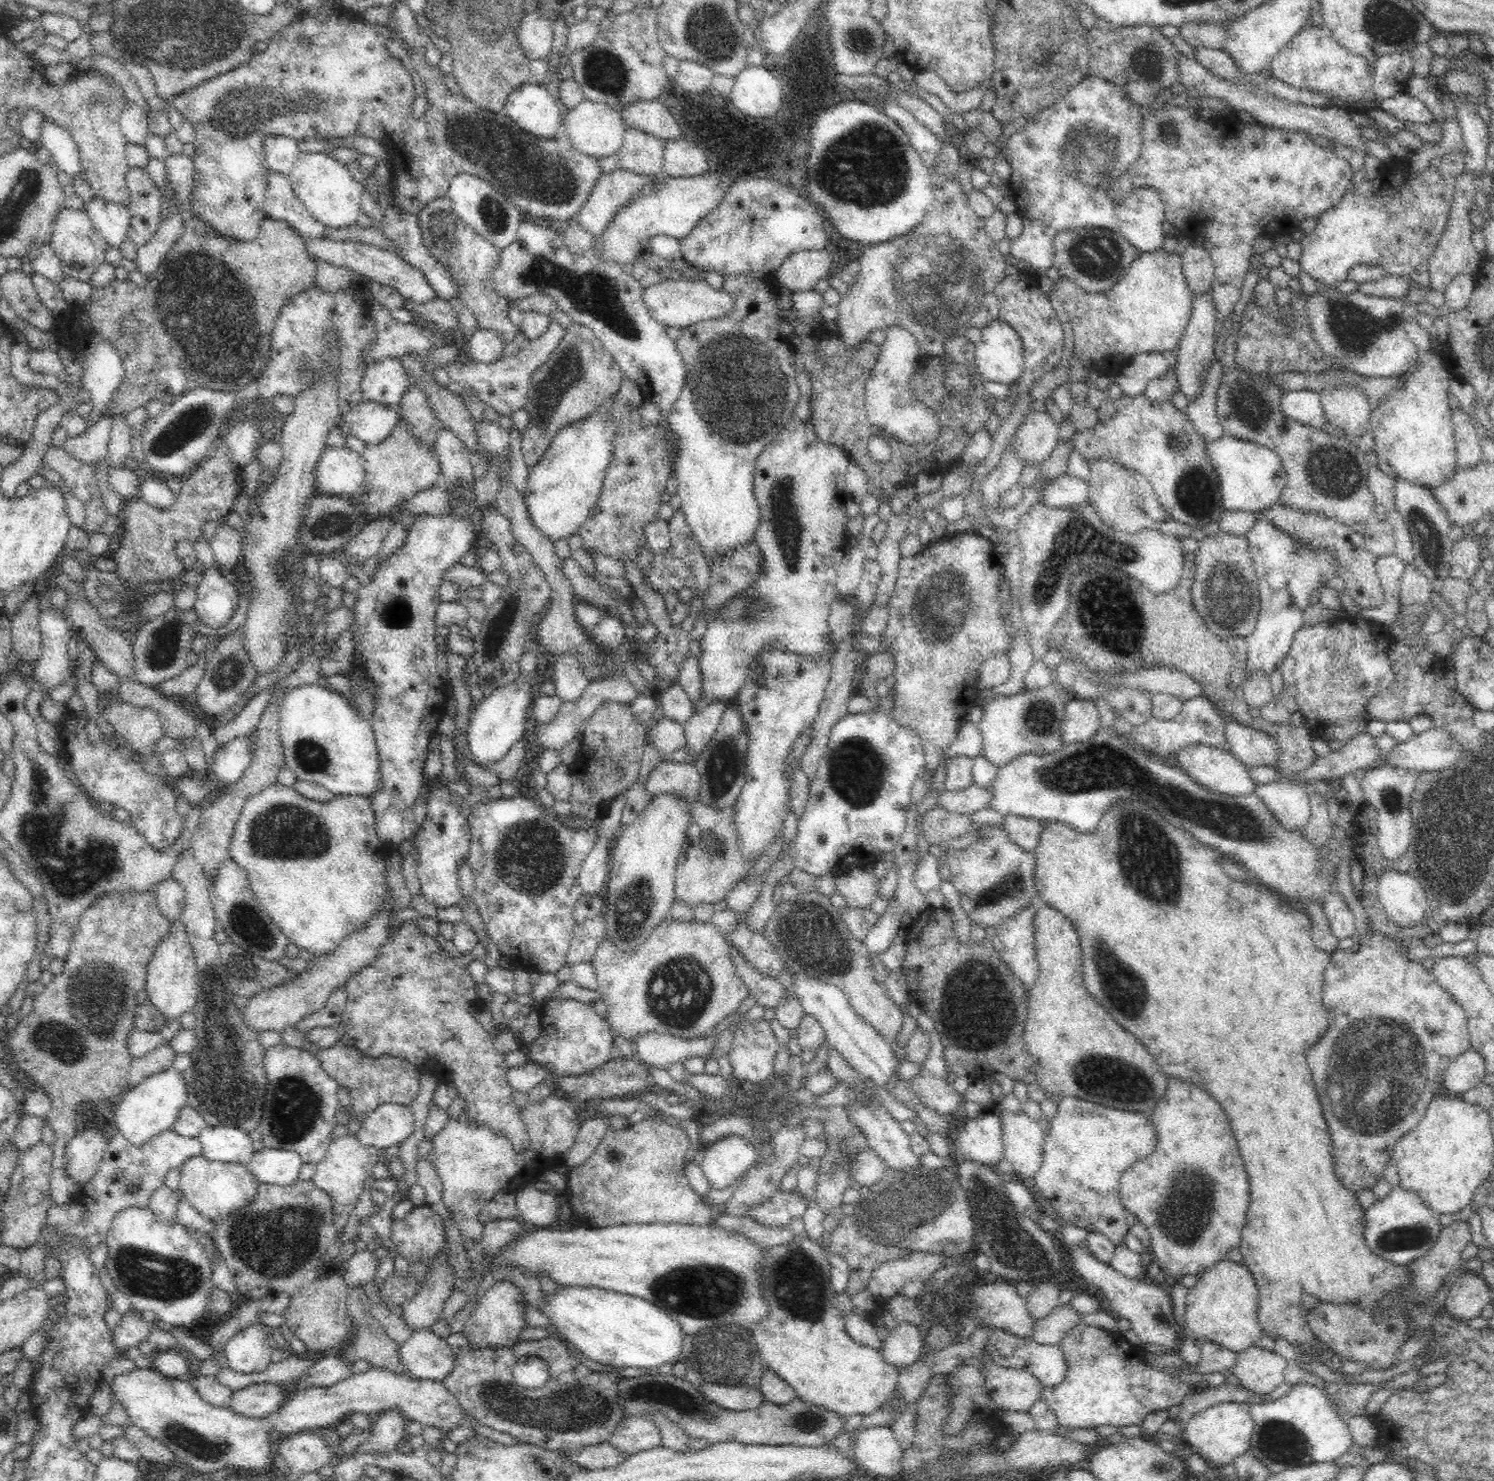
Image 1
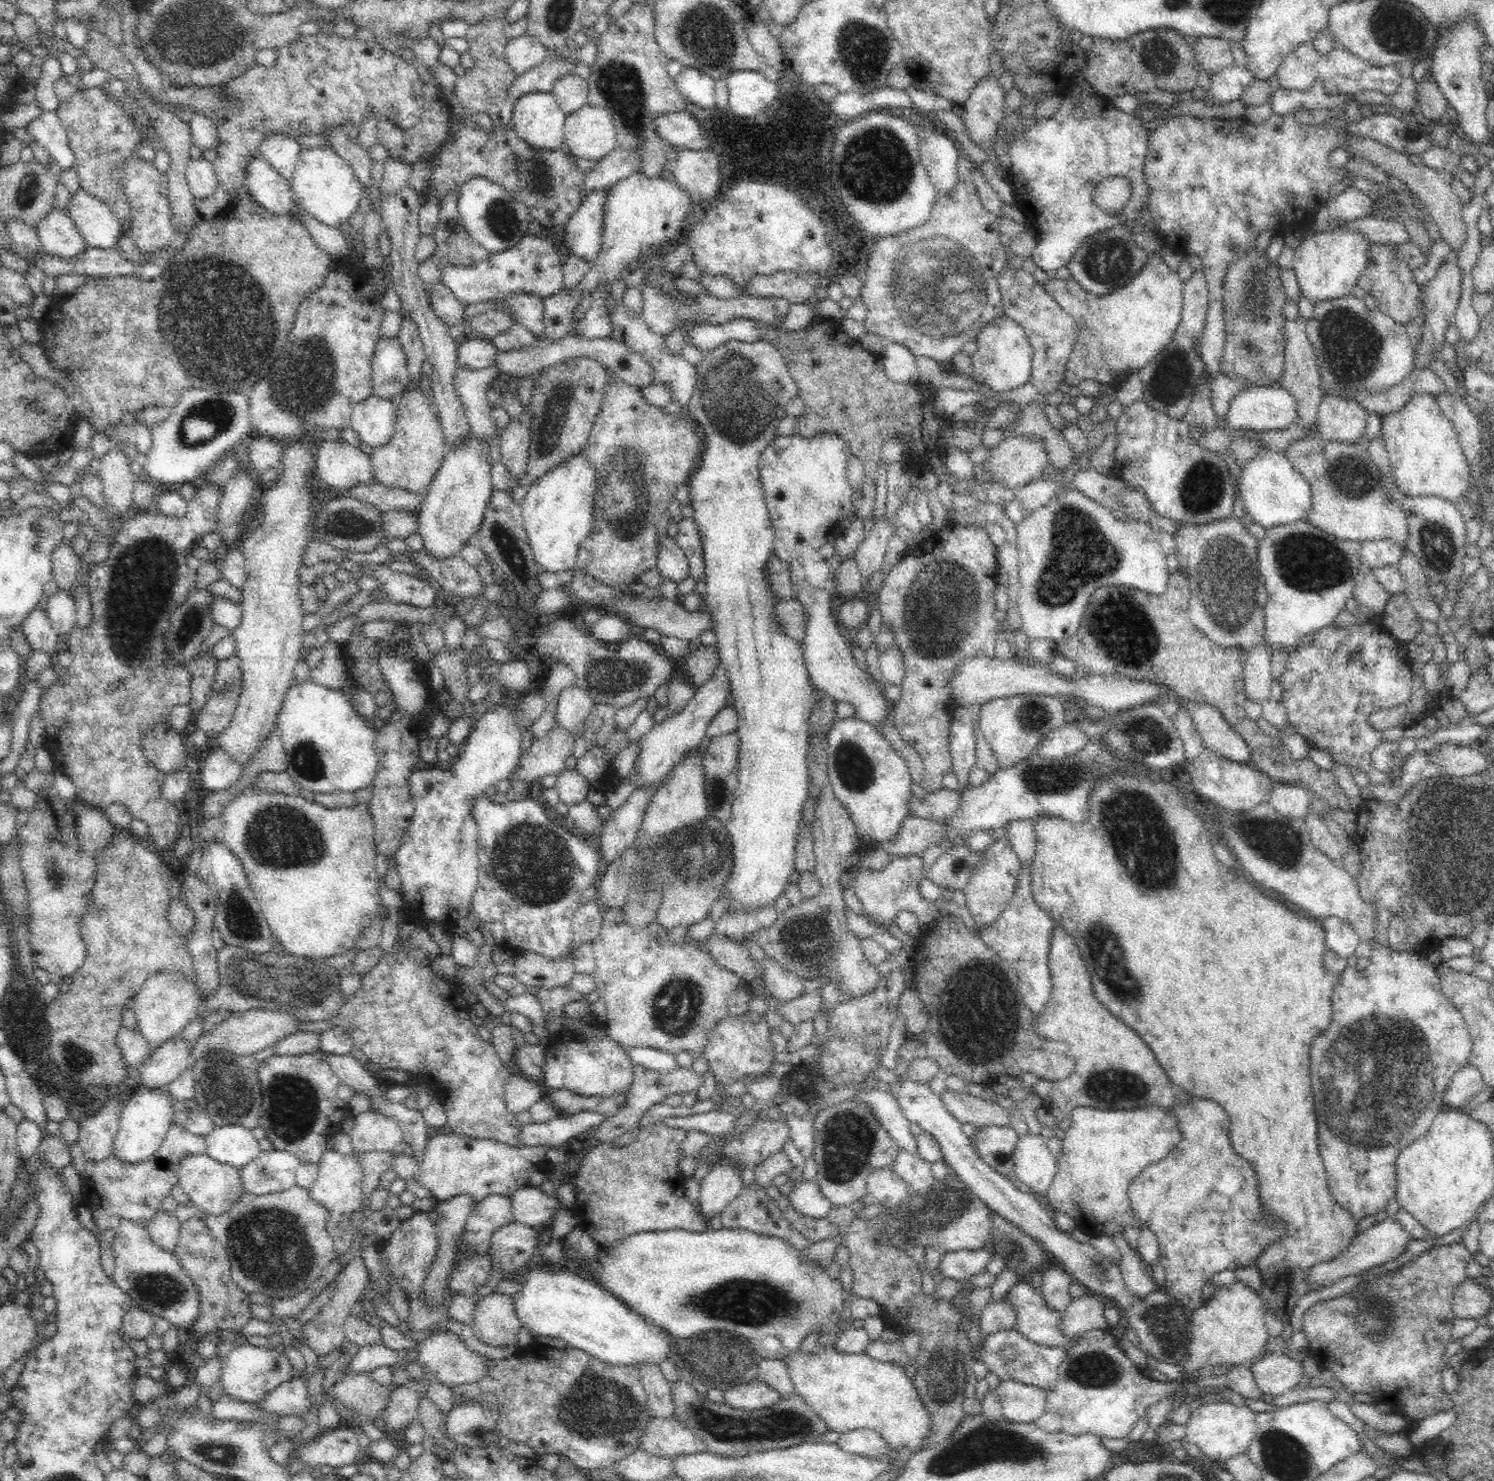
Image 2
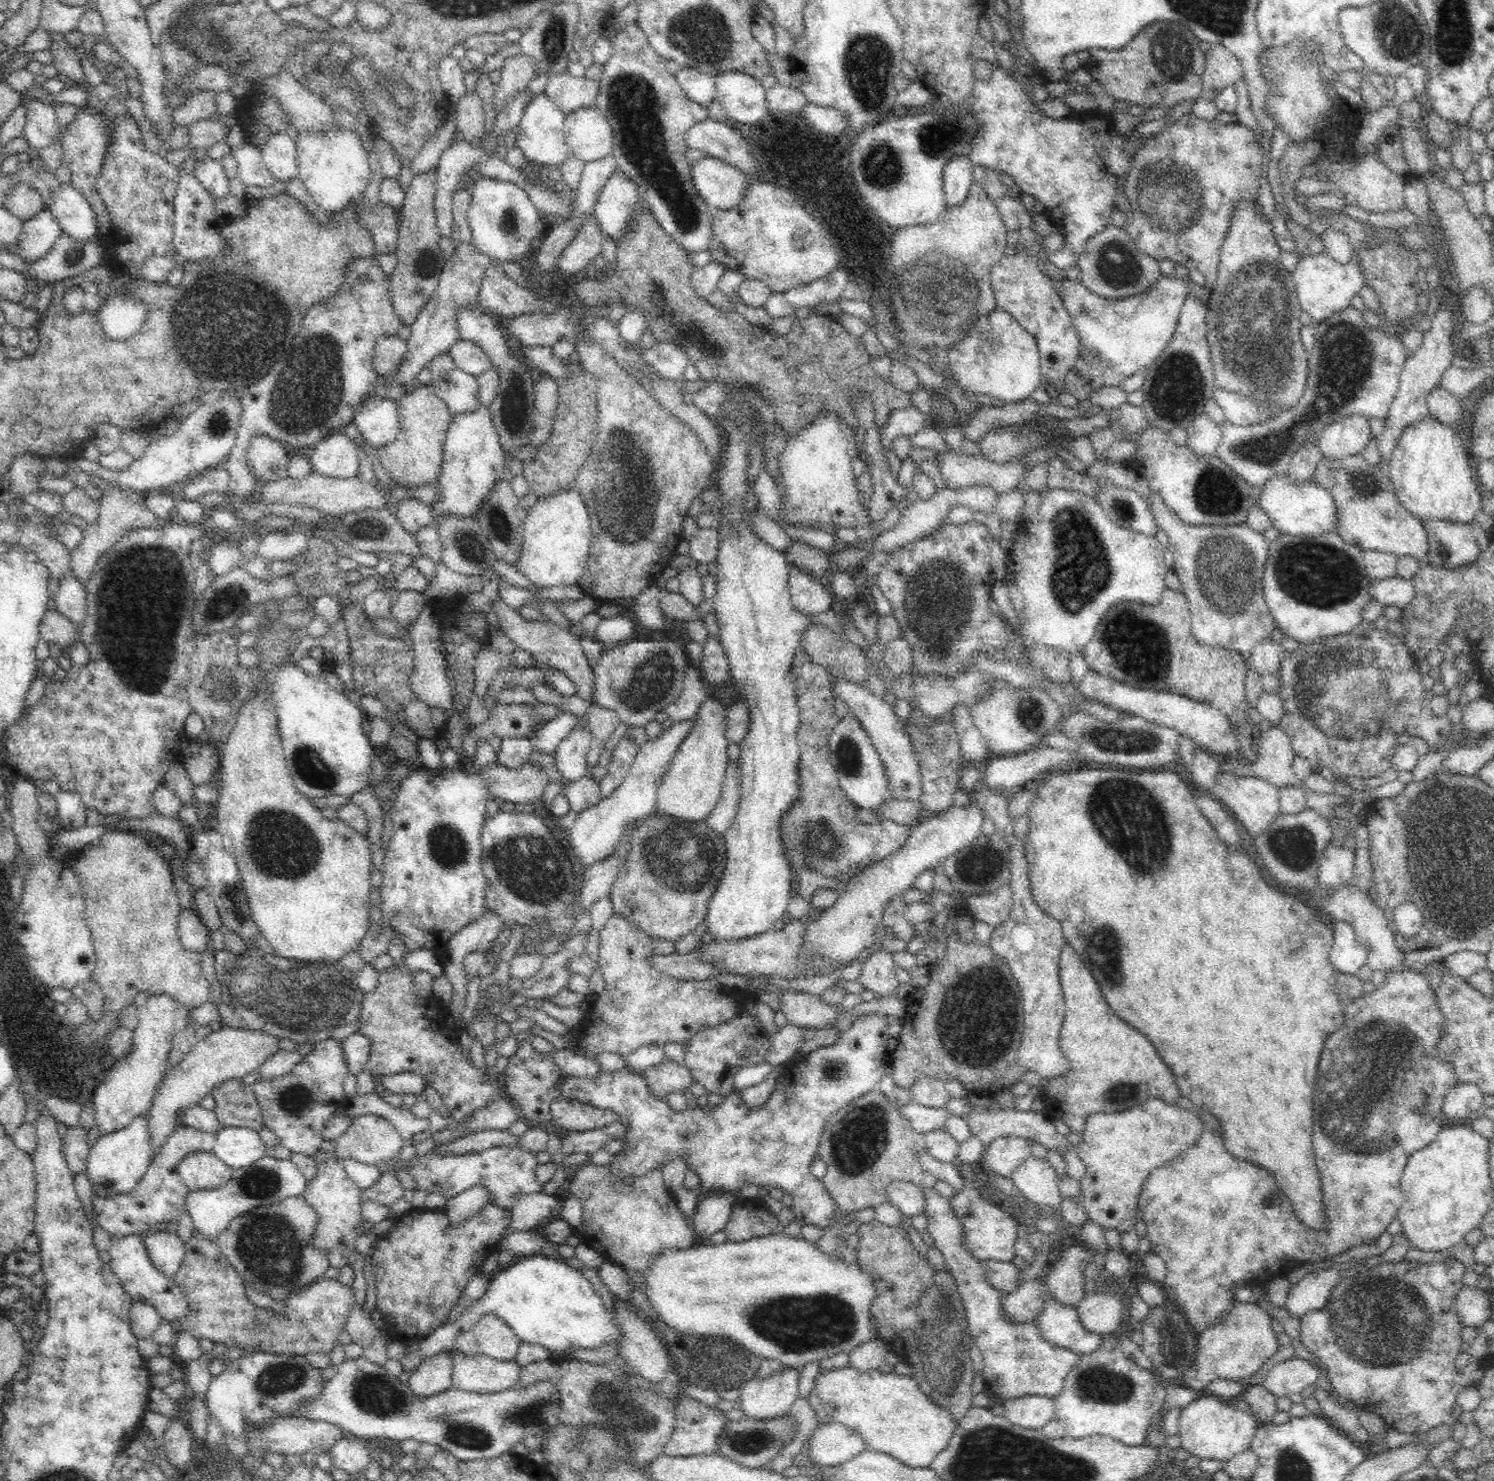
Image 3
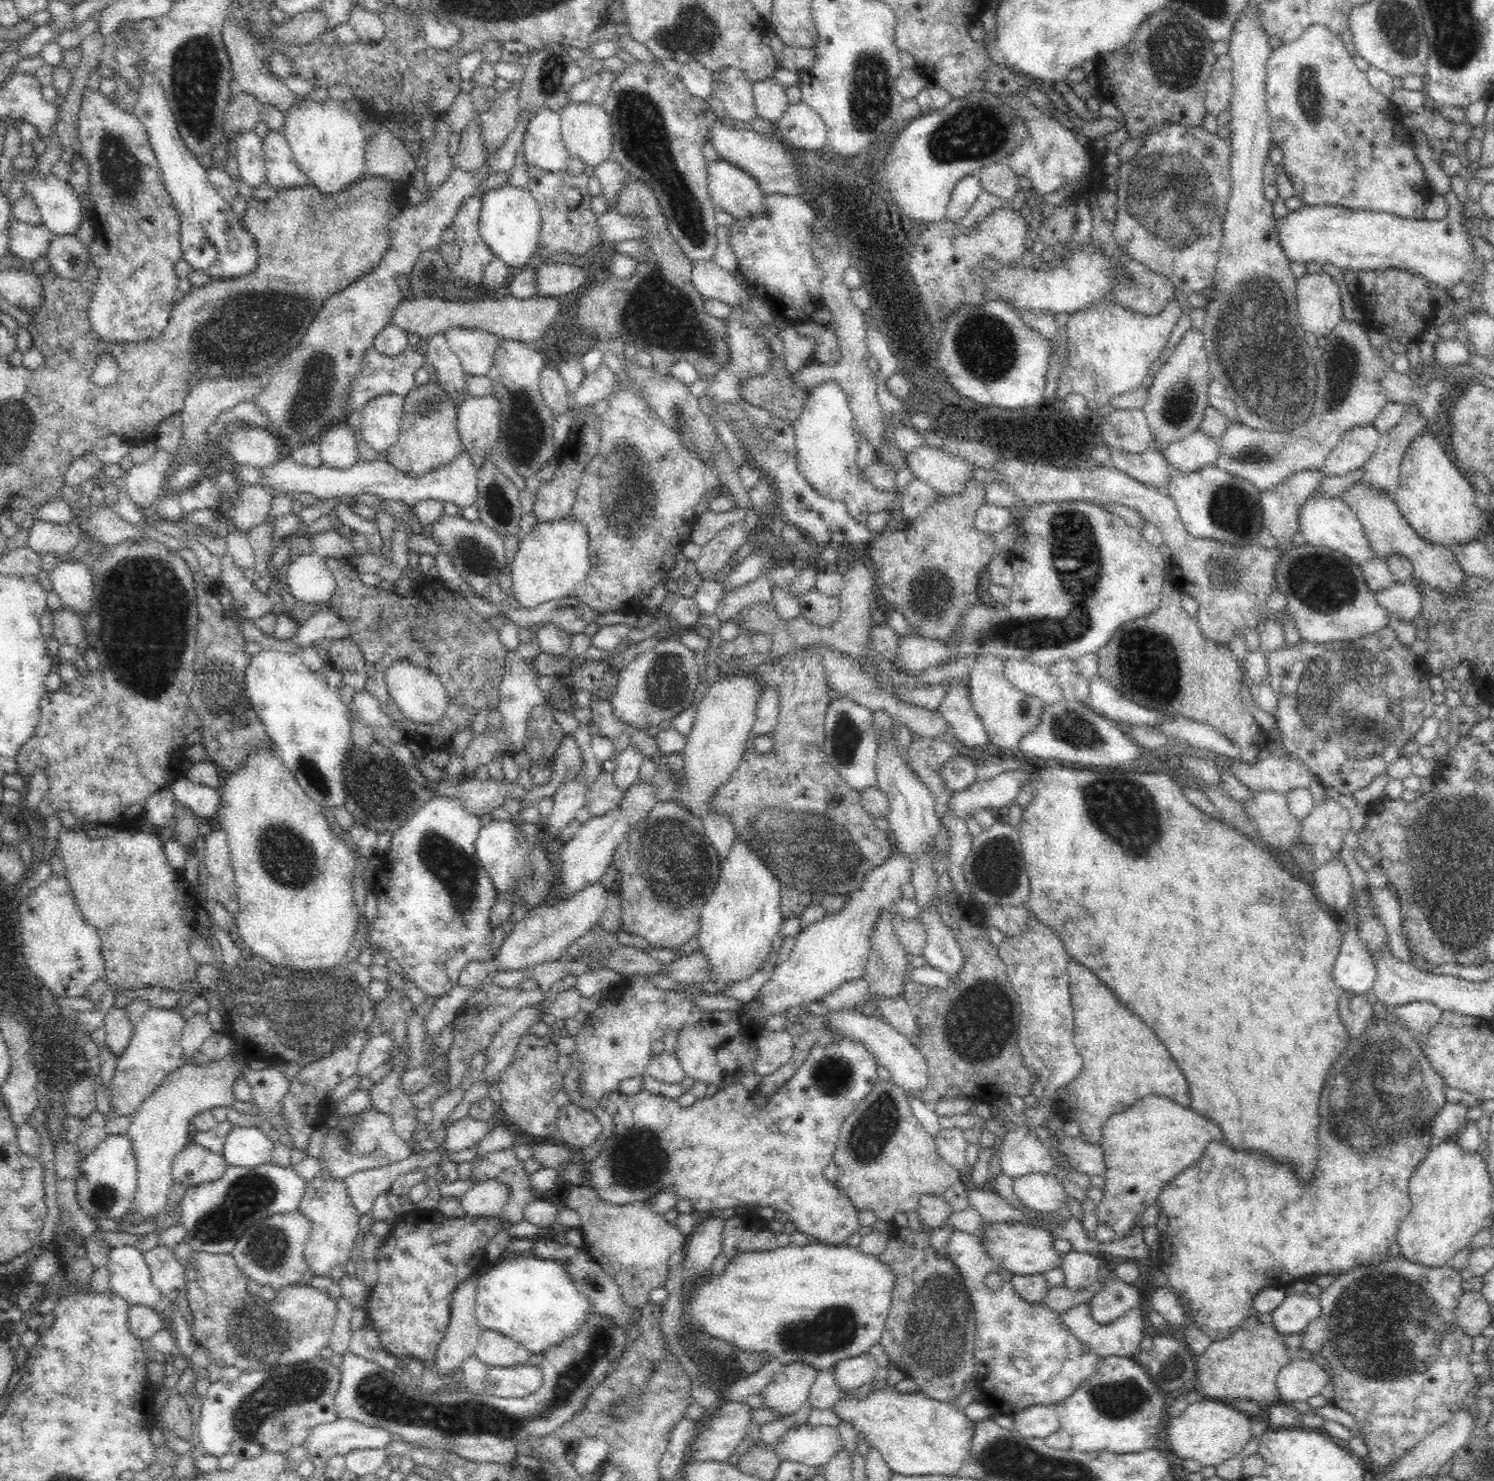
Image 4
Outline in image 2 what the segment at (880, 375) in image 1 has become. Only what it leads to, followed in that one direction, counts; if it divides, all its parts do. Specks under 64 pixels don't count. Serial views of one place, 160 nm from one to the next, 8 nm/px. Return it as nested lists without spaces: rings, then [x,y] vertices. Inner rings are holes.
[[[886,344],[878,353],[886,377],[898,383],[913,383],[917,378],[915,356],[904,345]]]

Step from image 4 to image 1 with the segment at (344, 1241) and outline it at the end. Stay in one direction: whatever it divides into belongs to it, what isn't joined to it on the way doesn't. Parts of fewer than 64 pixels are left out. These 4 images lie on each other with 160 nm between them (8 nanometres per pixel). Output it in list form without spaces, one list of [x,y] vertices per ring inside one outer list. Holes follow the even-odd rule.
[[[346,1135],[331,1141],[324,1160],[316,1165],[316,1172],[311,1182],[318,1190],[331,1197],[333,1225],[337,1235],[346,1228],[348,1219],[364,1190],[366,1180],[372,1177],[372,1169],[376,1166],[378,1157],[377,1148],[361,1145],[356,1136]]]

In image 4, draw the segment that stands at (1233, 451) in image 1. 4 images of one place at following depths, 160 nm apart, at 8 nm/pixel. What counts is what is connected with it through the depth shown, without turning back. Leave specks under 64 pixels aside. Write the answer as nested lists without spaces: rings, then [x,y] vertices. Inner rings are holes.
[[[1312,495],[1305,501],[1300,511],[1299,532],[1305,536],[1308,545],[1344,553],[1346,558],[1361,569],[1368,562],[1378,558],[1378,555],[1372,550],[1364,527],[1356,513],[1341,498],[1332,499]]]

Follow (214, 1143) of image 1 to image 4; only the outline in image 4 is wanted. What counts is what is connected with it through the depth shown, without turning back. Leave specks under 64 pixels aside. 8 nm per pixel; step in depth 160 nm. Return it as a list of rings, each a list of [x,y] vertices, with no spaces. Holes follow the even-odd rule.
[[[234,1128],[226,1139],[223,1157],[230,1166],[256,1168],[268,1164],[274,1142],[259,1128]]]

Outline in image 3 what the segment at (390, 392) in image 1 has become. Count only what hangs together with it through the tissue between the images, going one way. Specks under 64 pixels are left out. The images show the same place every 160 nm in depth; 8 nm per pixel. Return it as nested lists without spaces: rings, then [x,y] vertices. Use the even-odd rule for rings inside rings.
[[[384,335],[374,349],[374,371],[379,378],[394,373],[406,354],[407,341],[398,335]]]

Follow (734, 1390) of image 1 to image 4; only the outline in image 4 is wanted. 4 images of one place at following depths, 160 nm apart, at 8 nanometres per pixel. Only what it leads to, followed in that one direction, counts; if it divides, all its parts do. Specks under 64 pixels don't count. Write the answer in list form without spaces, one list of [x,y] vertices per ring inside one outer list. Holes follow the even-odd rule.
[[[807,1362],[784,1364],[778,1370],[775,1380],[764,1390],[768,1407],[782,1413],[795,1413],[805,1404],[819,1372]]]

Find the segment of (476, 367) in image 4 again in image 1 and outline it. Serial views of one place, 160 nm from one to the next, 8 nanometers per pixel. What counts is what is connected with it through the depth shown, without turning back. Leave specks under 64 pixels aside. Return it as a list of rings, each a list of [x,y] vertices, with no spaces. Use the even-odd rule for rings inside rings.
[[[478,329],[468,342],[466,354],[472,362],[491,364],[501,358],[504,345],[502,337],[492,329]]]

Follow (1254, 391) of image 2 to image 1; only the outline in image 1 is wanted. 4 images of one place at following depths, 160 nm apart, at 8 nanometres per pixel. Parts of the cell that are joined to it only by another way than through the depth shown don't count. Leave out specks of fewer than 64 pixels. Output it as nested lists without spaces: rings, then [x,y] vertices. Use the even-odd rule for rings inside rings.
[[[1312,391],[1284,392],[1278,402],[1278,411],[1284,417],[1290,417],[1298,423],[1302,423],[1315,429],[1320,429],[1326,424],[1326,417],[1320,405],[1320,395]]]

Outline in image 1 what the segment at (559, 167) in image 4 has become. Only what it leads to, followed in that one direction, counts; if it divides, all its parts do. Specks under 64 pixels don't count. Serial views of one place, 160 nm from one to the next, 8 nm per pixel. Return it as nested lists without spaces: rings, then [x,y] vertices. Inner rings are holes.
[[[524,84],[512,92],[506,112],[521,130],[536,136],[536,139],[556,140],[562,135],[561,112],[545,87]]]

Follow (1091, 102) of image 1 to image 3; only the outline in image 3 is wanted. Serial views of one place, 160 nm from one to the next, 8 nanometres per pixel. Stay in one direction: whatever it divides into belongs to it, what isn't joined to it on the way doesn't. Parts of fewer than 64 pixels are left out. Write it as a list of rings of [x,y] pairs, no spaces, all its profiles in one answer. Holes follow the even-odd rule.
[[[994,66],[992,78],[988,81],[975,81],[971,92],[970,113],[976,113],[982,123],[980,140],[970,152],[972,165],[980,165],[1010,174],[1021,192],[1032,194],[1036,200],[1045,204],[1047,217],[1058,227],[1064,236],[1062,250],[1051,254],[1051,261],[1064,272],[1079,258],[1086,240],[1109,225],[1112,210],[1116,206],[1118,182],[1124,185],[1125,175],[1138,149],[1127,156],[1125,141],[1127,133],[1120,134],[1112,120],[1104,118],[1099,110],[1093,113],[1074,113],[1064,120],[1052,120],[1045,116],[1039,105],[1031,101],[1022,86],[1013,80],[1001,66]]]

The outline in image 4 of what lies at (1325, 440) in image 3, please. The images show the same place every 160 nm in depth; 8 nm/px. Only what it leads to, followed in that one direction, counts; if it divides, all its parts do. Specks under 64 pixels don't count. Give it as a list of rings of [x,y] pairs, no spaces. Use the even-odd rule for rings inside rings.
[[[1372,424],[1348,429],[1319,469],[1324,477],[1362,471],[1376,452],[1381,433]]]

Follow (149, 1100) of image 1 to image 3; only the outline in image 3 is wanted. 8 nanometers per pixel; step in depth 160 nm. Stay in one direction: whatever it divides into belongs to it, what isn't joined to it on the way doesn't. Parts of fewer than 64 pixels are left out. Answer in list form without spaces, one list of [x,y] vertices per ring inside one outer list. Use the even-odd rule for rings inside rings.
[[[147,1116],[134,1118],[127,1128],[102,1134],[90,1147],[84,1172],[92,1188],[92,1201],[96,1198],[104,1200],[116,1196],[130,1196],[148,1171],[150,1160],[152,1147],[148,1139]]]

